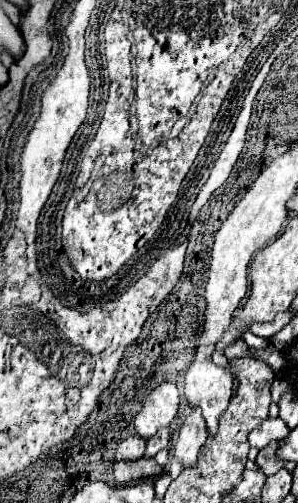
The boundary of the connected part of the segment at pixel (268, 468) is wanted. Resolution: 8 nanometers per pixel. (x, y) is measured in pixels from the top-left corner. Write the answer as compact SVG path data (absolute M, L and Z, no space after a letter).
M270 443L270 445L266 445L264 449L260 449L260 453L258 453L258 457L256 457L256 465L258 465L258 469L266 475L266 477L270 477L270 475L274 475L278 469L282 469L282 465L280 465L280 457L278 457L278 443Z

